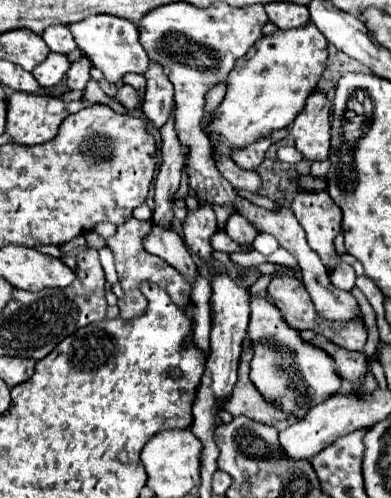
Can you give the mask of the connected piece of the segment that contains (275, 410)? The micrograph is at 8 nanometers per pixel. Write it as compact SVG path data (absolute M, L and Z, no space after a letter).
M245 347L239 359L239 379L227 397L223 409L229 411L231 415L245 415L257 423L269 423L273 421L293 421L295 417L281 411L277 403L269 403L263 395L259 395L257 387L253 387L249 379L249 361L253 359L253 347Z

